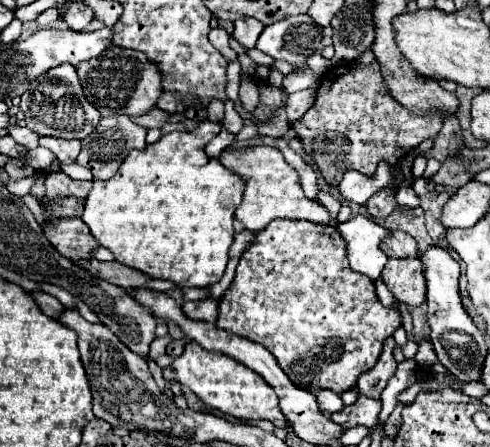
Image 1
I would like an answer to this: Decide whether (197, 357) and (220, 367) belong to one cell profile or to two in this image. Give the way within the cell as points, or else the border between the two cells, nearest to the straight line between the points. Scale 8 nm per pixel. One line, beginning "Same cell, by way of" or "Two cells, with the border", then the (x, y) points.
Same cell, by way of (199, 369)

